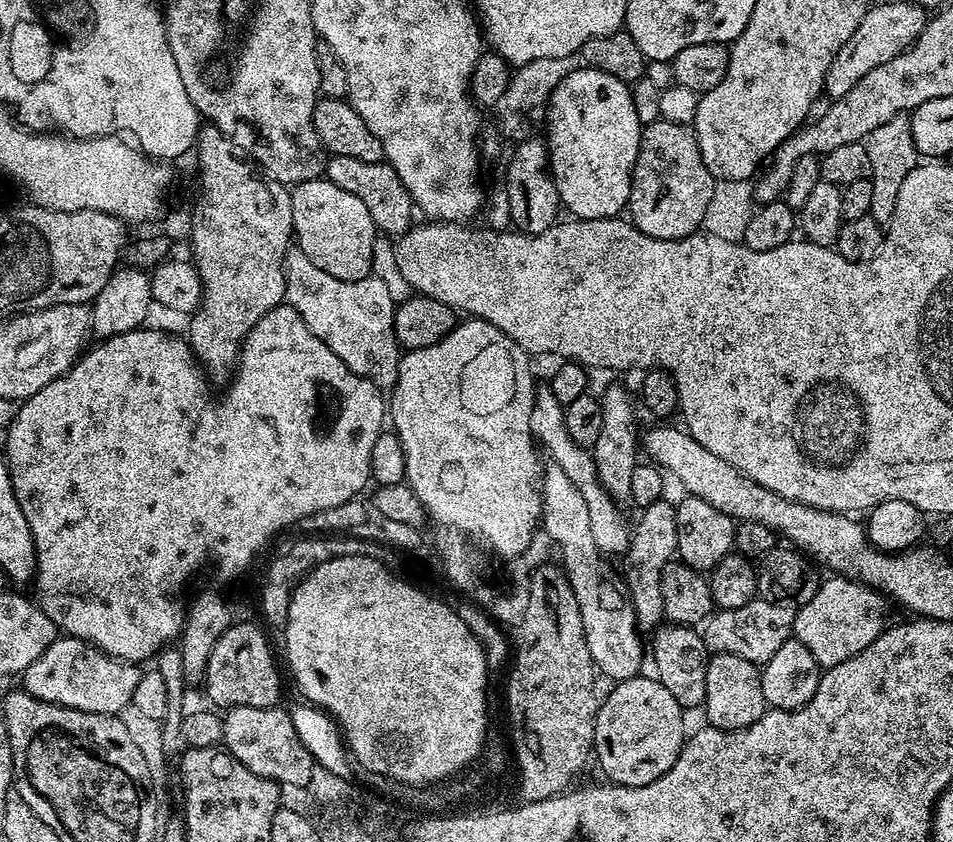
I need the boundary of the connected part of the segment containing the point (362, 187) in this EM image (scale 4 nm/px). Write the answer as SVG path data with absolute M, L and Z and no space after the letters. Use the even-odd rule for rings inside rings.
M332 156L326 164L326 179L334 182L334 186L342 186L342 190L350 190L350 194L362 198L377 233L385 237L399 238L413 227L412 196L406 190L406 186L402 186L402 178L398 178L398 174L388 163L358 162L358 158Z

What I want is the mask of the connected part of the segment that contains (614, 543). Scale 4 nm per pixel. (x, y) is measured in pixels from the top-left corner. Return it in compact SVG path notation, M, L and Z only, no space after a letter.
M548 386L537 387L534 410L530 410L530 430L533 441L543 451L544 448L548 451L547 459L560 466L563 473L578 488L578 493L582 494L582 499L586 502L587 513L590 514L591 531L597 542L598 550L612 558L627 553L630 543L629 521L628 524L624 521L624 516L620 513L623 512L621 505L609 498L608 491L602 486L591 451L587 448L579 448L574 438L570 438L570 434L566 431L564 405L558 402Z

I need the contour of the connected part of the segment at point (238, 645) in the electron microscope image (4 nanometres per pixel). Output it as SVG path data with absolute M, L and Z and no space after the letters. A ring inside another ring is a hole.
M236 622L227 628L222 638L218 638L218 642L214 642L214 650L210 650L210 662L204 671L202 685L204 684L209 698L213 700L211 703L217 709L227 710L238 706L275 708L281 703L280 672L276 669L272 648L264 637L265 629L260 628Z

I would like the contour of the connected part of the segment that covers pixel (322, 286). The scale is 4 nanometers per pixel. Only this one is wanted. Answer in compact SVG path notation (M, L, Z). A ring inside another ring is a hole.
M289 247L284 259L287 307L300 315L310 326L314 338L322 338L354 374L374 382L381 390L390 390L398 378L402 349L394 334L394 314L397 303L392 301L386 285L376 276L361 280L339 280L326 270L318 270L298 247Z

